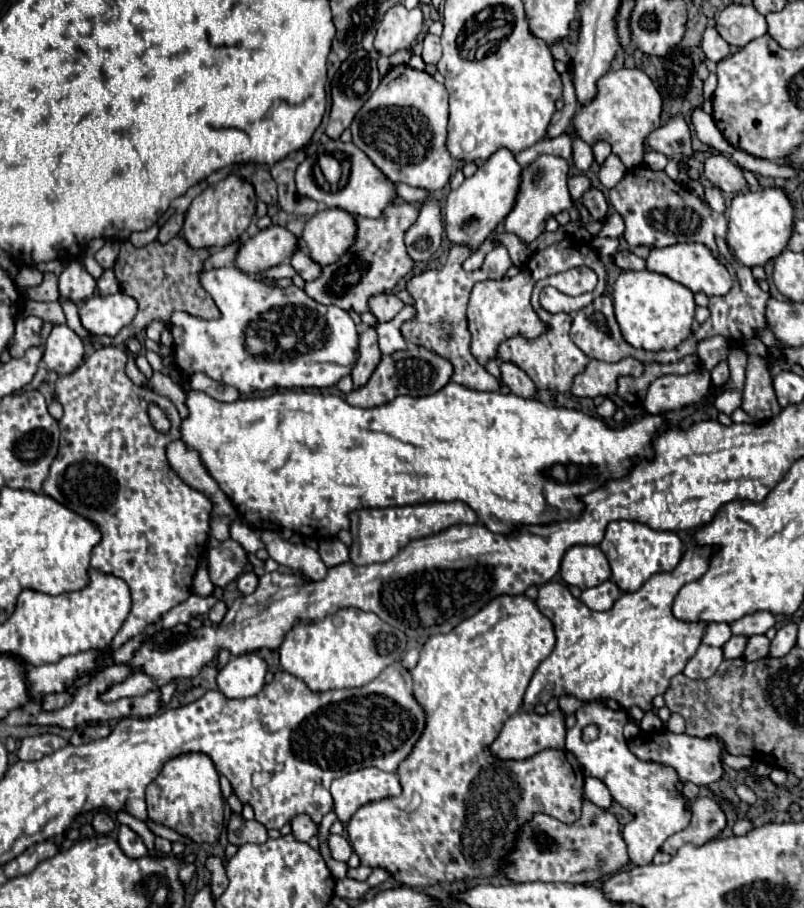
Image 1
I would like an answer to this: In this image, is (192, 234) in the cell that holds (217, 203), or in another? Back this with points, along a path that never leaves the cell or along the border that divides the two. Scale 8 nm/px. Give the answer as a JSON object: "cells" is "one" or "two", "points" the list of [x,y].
{"cells":"one","points":[[207,219]]}

